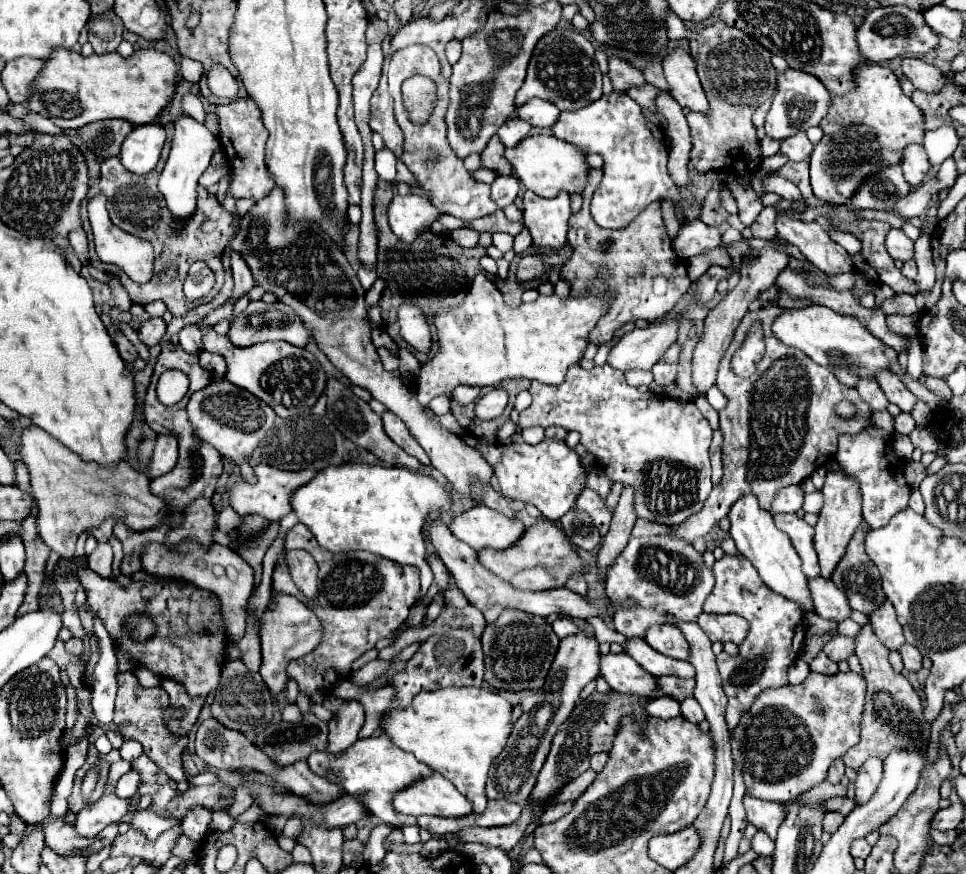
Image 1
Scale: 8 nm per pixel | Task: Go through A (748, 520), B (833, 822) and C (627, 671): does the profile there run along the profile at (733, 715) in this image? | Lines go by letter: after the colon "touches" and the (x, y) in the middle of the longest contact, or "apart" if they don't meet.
A: touches (769, 586)
B: apart
C: apart

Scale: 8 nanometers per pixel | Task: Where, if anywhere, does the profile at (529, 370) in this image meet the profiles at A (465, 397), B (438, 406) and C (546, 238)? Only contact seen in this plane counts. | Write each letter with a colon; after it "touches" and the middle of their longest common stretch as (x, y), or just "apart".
A: touches (464, 384)
B: touches (439, 395)
C: apart

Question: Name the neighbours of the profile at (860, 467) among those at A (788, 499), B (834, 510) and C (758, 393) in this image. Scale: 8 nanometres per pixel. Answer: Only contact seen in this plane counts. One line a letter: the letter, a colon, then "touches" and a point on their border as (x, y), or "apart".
A: apart
B: touches (858, 489)
C: touches (847, 434)

